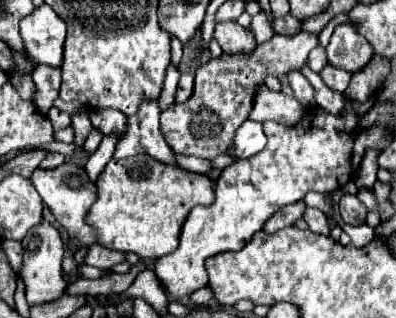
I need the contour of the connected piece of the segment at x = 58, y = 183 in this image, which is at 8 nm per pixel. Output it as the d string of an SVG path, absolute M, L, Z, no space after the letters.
M63 163L55 169L35 169L31 175L31 183L37 189L37 193L41 195L43 203L53 213L53 217L69 231L69 241L71 241L73 253L81 245L93 245L95 243L93 231L89 229L89 225L85 225L85 213L89 211L89 207L93 205L93 201L97 197L97 193L95 193L97 187L89 181L83 167L77 167L73 163Z

